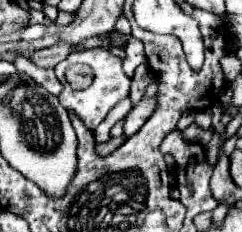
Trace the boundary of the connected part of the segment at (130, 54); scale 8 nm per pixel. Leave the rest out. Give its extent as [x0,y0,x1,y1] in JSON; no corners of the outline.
[123,38,145,76]

